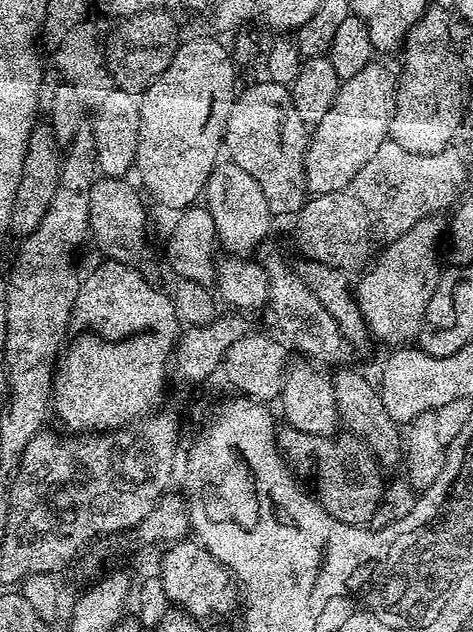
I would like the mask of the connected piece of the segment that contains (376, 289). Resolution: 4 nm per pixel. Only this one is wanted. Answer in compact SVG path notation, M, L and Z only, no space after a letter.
M442 213L430 214L422 218L405 232L393 244L378 255L377 261L370 267L371 271L354 287L355 297L359 300L359 307L367 325L367 331L377 343L384 342L390 348L399 348L410 340L418 339L419 329L425 320L425 308L429 308L429 300L433 300L433 292L437 292L437 284L441 273L439 266L439 237L445 234L445 218Z

